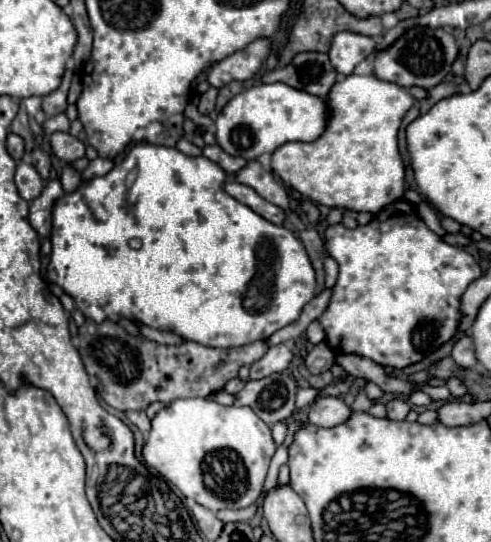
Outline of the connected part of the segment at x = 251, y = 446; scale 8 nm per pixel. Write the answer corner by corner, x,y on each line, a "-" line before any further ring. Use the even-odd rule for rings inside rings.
192,397
172,401
152,419
152,429
146,439
142,455
146,465
154,467
160,475
172,481
184,493
184,497
194,499
196,503
208,507
210,511
220,511
220,509
242,509
258,499
274,451
276,443
272,439
270,427
250,407
236,407
236,405
224,407
210,399

